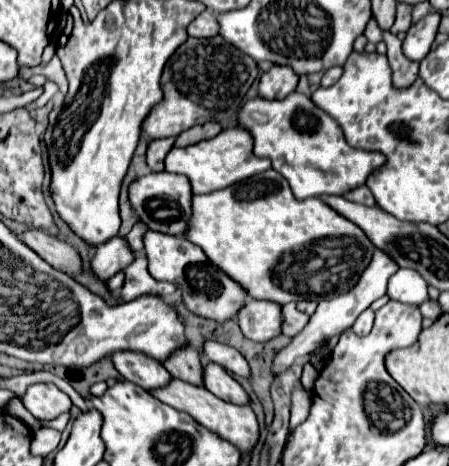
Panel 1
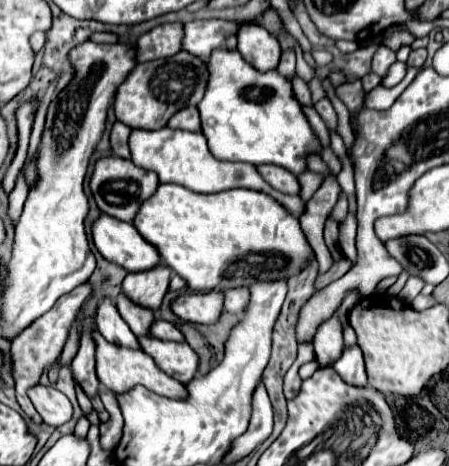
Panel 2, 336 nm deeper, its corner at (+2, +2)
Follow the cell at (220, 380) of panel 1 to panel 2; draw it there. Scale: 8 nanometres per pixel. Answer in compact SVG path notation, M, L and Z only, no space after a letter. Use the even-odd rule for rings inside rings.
M154 336L138 338L140 350L154 358L156 366L186 384L194 378L198 370L198 356L186 342L162 342Z

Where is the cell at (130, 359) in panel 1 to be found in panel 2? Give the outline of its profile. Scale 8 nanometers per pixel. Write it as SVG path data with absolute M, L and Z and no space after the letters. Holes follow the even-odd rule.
M104 298L96 308L96 328L112 344L118 344L124 348L134 348L134 350L140 348L138 338L128 328L128 324L122 320L122 316L116 310L114 300L110 300L110 298Z

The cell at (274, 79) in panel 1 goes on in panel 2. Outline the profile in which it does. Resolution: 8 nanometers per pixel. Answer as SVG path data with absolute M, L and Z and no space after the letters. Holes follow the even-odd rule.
M244 22L240 24L236 38L238 38L236 50L256 70L268 72L278 66L282 50L280 50L278 40L270 32L266 32L266 28L254 22Z

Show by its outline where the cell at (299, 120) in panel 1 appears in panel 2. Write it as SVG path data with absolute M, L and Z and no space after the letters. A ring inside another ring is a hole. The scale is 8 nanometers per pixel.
M218 48L210 54L206 68L210 70L210 78L206 84L206 94L202 102L198 102L198 112L202 120L202 134L208 140L210 152L220 160L230 162L248 162L248 164L276 164L292 174L300 174L306 170L306 154L310 150L320 152L320 142L312 132L302 108L292 92L292 84L282 78L276 70L260 72L254 70L236 50Z

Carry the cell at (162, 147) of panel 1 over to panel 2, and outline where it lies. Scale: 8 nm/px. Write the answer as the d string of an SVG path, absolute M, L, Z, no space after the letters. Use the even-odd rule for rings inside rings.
M114 122L112 126L112 132L110 132L110 146L112 146L112 152L120 158L130 158L130 148L128 148L128 136L130 136L130 128L122 122Z

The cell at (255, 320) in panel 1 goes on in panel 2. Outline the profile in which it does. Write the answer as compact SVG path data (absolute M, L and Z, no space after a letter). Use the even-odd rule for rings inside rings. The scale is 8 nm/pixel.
M182 294L170 302L170 310L176 318L192 324L212 324L222 314L222 294Z

